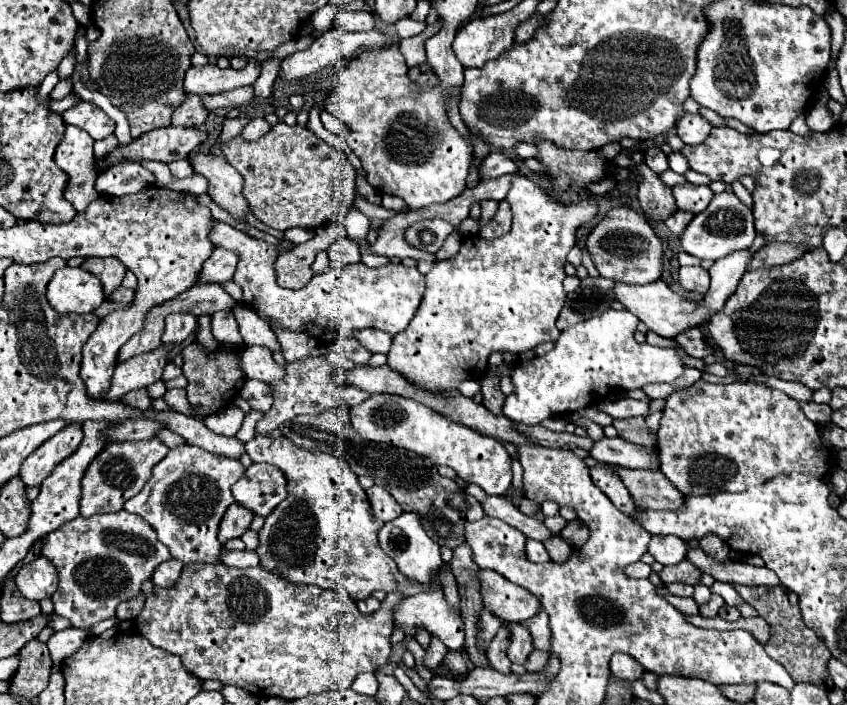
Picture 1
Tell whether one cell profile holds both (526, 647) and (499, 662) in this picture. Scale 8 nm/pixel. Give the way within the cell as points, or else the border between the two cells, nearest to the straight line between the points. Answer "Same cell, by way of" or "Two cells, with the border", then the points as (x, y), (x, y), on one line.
Two cells, with the border (501, 625), (504, 625), (509, 630), (507, 655), (508, 658), (513, 662), (513, 664)

